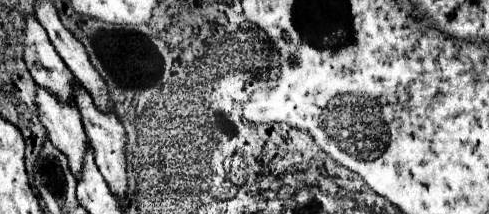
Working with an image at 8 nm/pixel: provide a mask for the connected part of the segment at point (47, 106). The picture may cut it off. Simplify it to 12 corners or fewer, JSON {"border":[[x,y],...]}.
{"border":[[37,89],[49,141],[79,179],[87,137],[79,109]]}

